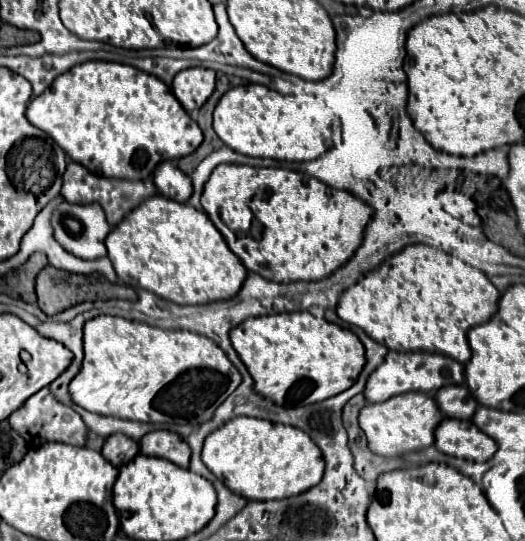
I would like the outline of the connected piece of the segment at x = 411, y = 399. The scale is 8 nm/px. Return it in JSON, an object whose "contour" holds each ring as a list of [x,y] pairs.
{"contour":[[[405,393],[385,403],[367,403],[359,413],[359,427],[363,429],[369,449],[381,457],[405,457],[407,453],[427,449],[435,443],[435,427],[443,415],[435,399],[427,393]]]}

